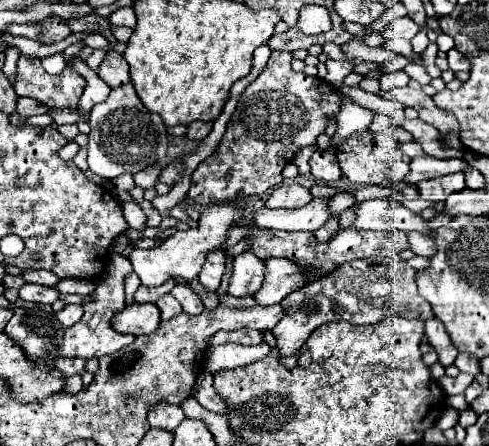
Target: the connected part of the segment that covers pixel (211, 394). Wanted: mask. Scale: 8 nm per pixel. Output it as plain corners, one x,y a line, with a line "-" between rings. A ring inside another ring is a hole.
200,372
198,374
198,380
196,380
196,388
194,388
194,398
204,406
208,408
210,412
216,412
216,414
226,414
226,402
216,394
214,386
212,386
212,374
208,372

